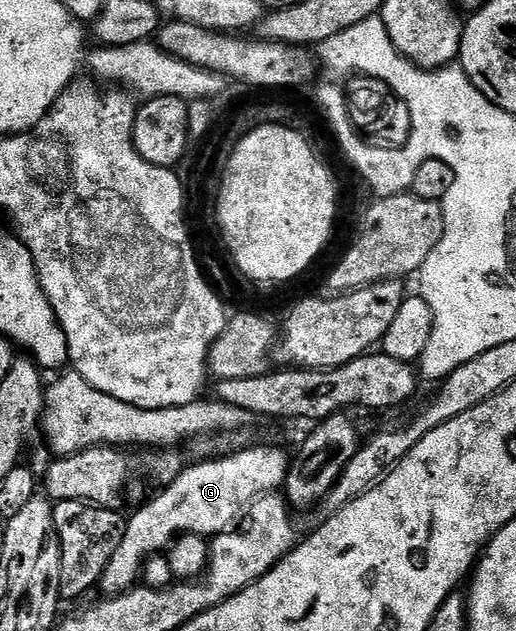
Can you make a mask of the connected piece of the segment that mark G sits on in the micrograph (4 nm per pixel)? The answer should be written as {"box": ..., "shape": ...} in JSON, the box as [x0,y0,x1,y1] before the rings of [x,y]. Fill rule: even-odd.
{"box":[100,449,292,595],"shape":[[[244,449],[231,457],[218,457],[215,461],[202,461],[199,465],[190,464],[183,468],[182,474],[168,486],[165,486],[151,499],[147,505],[142,505],[125,522],[126,530],[120,539],[120,547],[116,547],[116,555],[108,559],[108,567],[104,567],[104,575],[100,582],[103,594],[117,595],[126,593],[139,584],[142,569],[151,557],[165,554],[173,545],[174,540],[191,533],[207,539],[213,539],[219,533],[233,530],[239,524],[240,518],[249,510],[251,503],[268,493],[278,493],[285,486],[286,473],[292,461],[282,449]]]}

